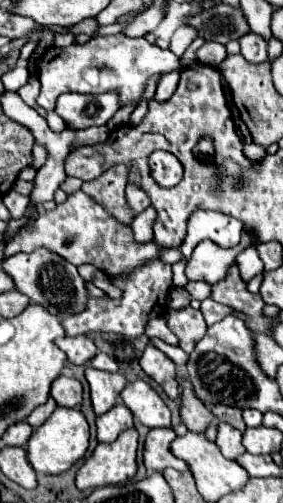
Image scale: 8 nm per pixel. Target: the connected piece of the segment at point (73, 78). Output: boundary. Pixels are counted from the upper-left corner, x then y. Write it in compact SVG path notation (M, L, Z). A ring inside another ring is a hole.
M122 33L110 37L92 37L86 45L70 45L70 47L50 47L46 49L40 67L40 95L38 105L46 111L56 109L56 99L62 93L76 91L76 93L104 93L104 91L118 91L122 105L134 101L142 95L148 77L158 73L178 71L180 59L170 49L160 49L150 45L144 37L130 39Z

